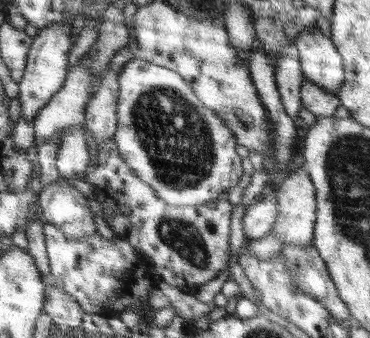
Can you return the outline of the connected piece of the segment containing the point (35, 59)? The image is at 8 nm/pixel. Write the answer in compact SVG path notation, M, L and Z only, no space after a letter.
M63 18L47 28L42 29L33 38L27 54L23 78L17 83L19 86L18 98L22 109L20 116L34 120L41 108L62 88L68 72L68 54L72 49L70 43L70 19Z

